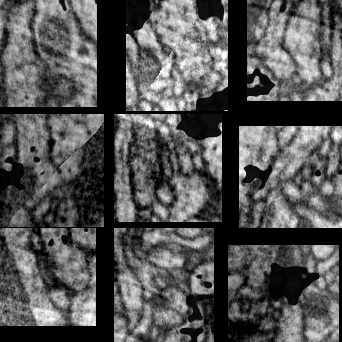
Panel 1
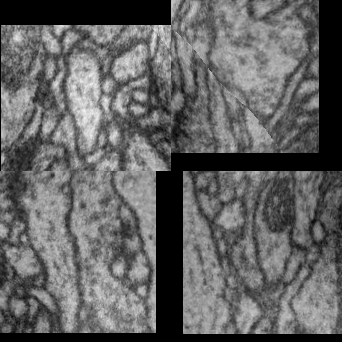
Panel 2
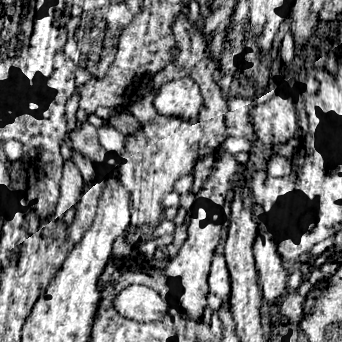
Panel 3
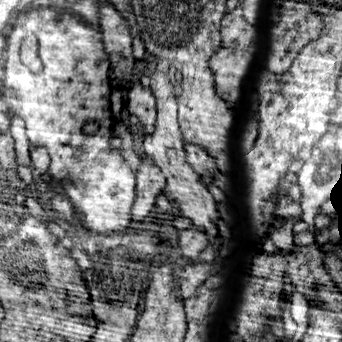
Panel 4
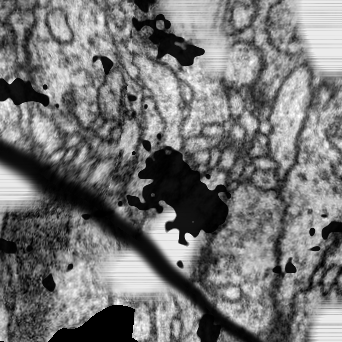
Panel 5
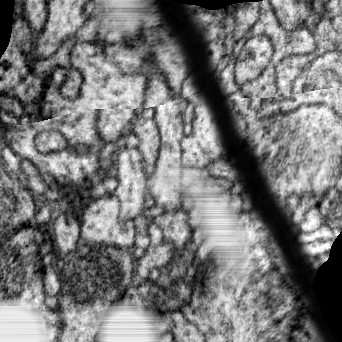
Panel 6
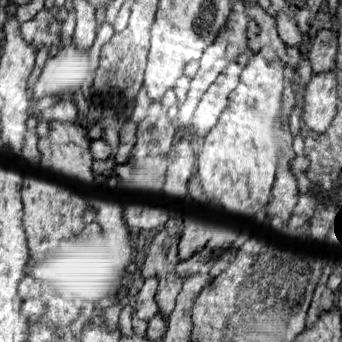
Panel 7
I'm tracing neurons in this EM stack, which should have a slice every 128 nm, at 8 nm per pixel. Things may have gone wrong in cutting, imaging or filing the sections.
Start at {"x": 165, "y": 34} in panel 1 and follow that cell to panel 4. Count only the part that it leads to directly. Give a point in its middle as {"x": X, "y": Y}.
{"x": 187, "y": 194}

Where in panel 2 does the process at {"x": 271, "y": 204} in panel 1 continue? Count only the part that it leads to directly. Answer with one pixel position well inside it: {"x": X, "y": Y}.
{"x": 119, "y": 315}

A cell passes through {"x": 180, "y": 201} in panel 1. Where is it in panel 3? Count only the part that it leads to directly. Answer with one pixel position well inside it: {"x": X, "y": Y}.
{"x": 220, "y": 285}

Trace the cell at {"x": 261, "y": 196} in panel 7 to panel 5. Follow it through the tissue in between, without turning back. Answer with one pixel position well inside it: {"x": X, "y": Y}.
{"x": 53, "y": 66}

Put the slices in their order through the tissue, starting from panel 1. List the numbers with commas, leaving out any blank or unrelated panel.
1, 7, 2, 5, 6, 4, 3

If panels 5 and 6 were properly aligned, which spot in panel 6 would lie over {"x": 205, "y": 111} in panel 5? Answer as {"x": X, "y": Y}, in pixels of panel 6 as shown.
{"x": 206, "y": 138}

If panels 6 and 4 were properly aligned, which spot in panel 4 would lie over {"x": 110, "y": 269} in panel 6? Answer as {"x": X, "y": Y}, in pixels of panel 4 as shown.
{"x": 146, "y": 250}

